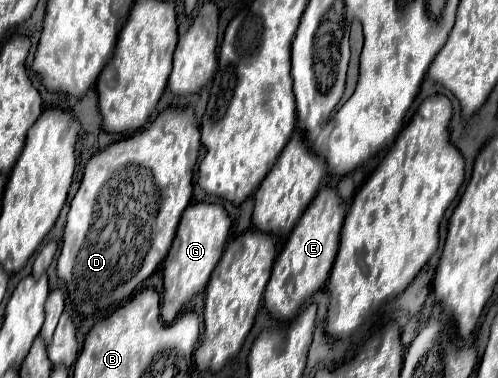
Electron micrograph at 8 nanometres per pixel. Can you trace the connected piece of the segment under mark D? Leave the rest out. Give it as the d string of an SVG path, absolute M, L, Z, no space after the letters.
M167 108L149 128L119 140L97 152L85 166L81 186L71 200L67 224L63 230L63 248L57 260L57 276L67 282L69 298L81 314L93 314L109 306L125 304L137 286L145 282L165 260L183 210L193 192L193 168L201 148L201 130L193 110Z

